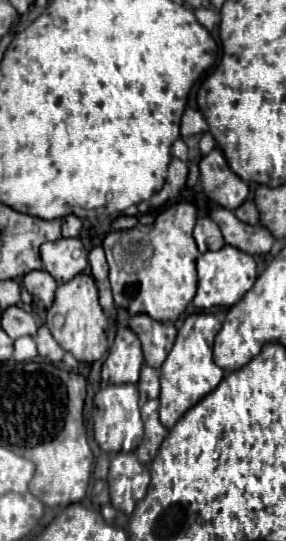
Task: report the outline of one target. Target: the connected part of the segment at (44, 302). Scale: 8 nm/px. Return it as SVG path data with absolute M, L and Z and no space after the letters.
M35 270L23 278L23 288L33 296L33 307L48 309L53 304L57 282L45 270Z

